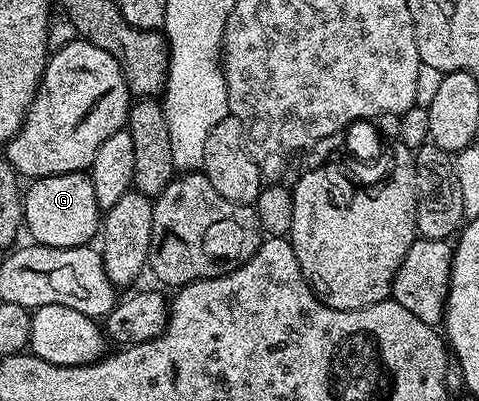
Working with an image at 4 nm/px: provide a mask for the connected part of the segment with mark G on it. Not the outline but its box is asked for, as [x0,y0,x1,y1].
[24,171,100,247]

